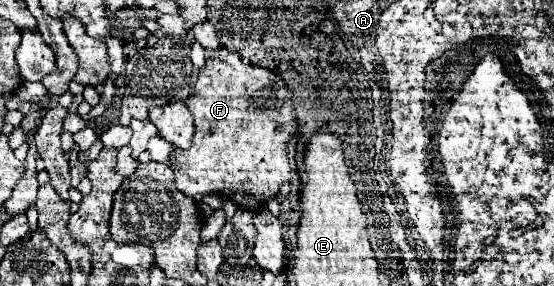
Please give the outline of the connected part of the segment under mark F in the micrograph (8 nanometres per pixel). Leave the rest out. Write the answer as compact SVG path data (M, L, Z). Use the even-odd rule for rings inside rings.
M232 52L226 58L210 58L206 66L198 74L198 82L194 88L194 96L186 100L194 116L194 140L188 150L174 148L170 156L170 168L176 176L176 188L186 196L192 196L198 204L208 194L218 194L230 198L236 206L256 210L258 206L266 206L278 192L278 188L290 180L290 164L288 164L288 140L298 132L298 118L294 110L292 90L286 86L282 76L274 70L246 64L240 54ZM260 108L266 112L260 114Z

